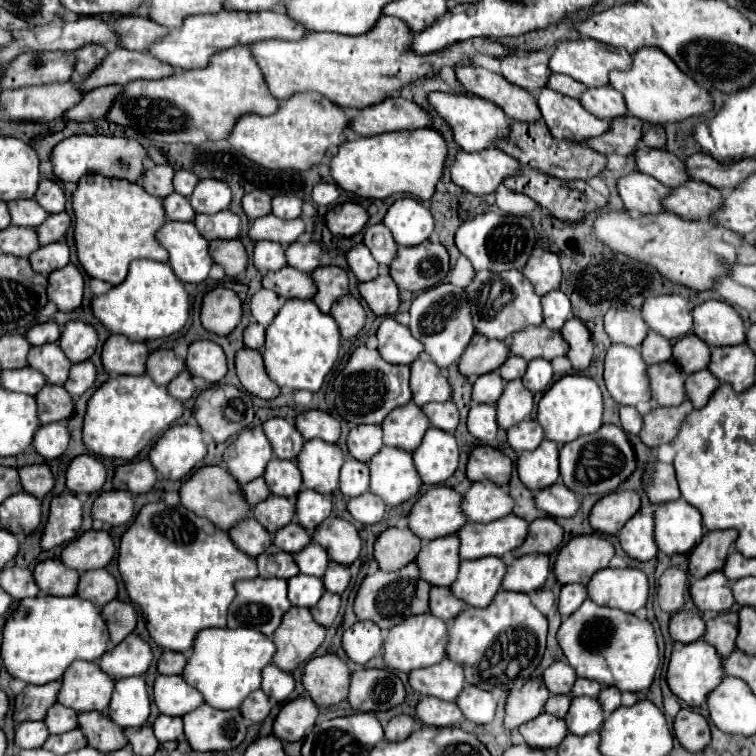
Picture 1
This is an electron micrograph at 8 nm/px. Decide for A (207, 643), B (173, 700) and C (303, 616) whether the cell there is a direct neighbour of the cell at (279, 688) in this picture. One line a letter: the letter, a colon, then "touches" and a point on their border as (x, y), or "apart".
A: touches (261, 673)
B: apart
C: touches (281, 668)

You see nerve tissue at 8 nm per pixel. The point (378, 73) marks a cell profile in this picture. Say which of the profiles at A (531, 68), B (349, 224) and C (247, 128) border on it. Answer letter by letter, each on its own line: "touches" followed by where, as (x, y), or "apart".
A: touches (504, 54)
B: apart
C: touches (317, 93)

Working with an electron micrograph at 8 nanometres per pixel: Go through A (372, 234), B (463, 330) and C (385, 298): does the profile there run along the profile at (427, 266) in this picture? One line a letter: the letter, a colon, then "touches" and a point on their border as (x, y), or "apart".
A: touches (395, 256)
B: touches (432, 287)
C: touches (393, 279)

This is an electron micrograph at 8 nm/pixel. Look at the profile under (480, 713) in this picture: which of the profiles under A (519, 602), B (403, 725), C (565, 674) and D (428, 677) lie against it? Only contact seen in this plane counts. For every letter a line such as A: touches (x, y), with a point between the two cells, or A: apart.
A: touches (479, 687)
B: apart
C: apart
D: touches (459, 692)

